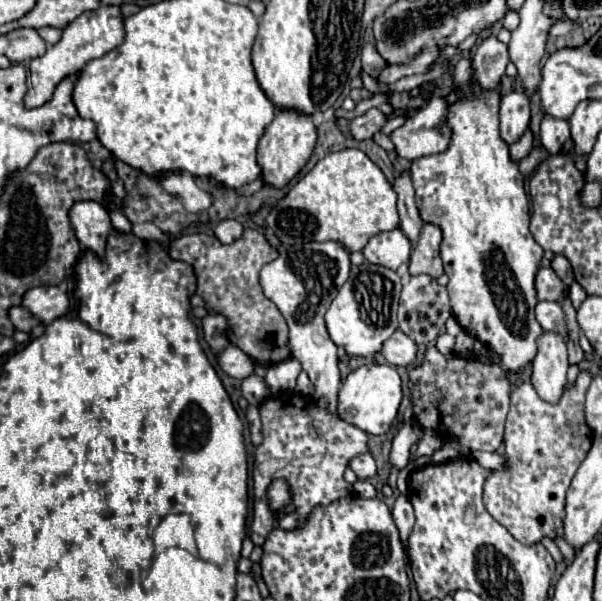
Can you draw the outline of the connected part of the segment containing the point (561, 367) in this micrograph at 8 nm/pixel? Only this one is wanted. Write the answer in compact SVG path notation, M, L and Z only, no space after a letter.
M542 332L538 336L538 352L532 360L532 384L542 400L558 402L566 386L568 352L566 342L556 332Z

